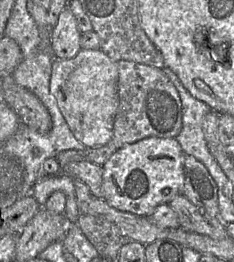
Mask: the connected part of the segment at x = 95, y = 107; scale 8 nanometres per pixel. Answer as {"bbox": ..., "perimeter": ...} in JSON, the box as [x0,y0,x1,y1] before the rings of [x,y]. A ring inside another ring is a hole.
{"bbox":[50,49,118,148],"perimeter":[[[80,49],[71,59],[55,58],[52,63],[50,92],[75,138],[86,148],[97,148],[112,140],[118,108],[117,62],[101,49]]]}

